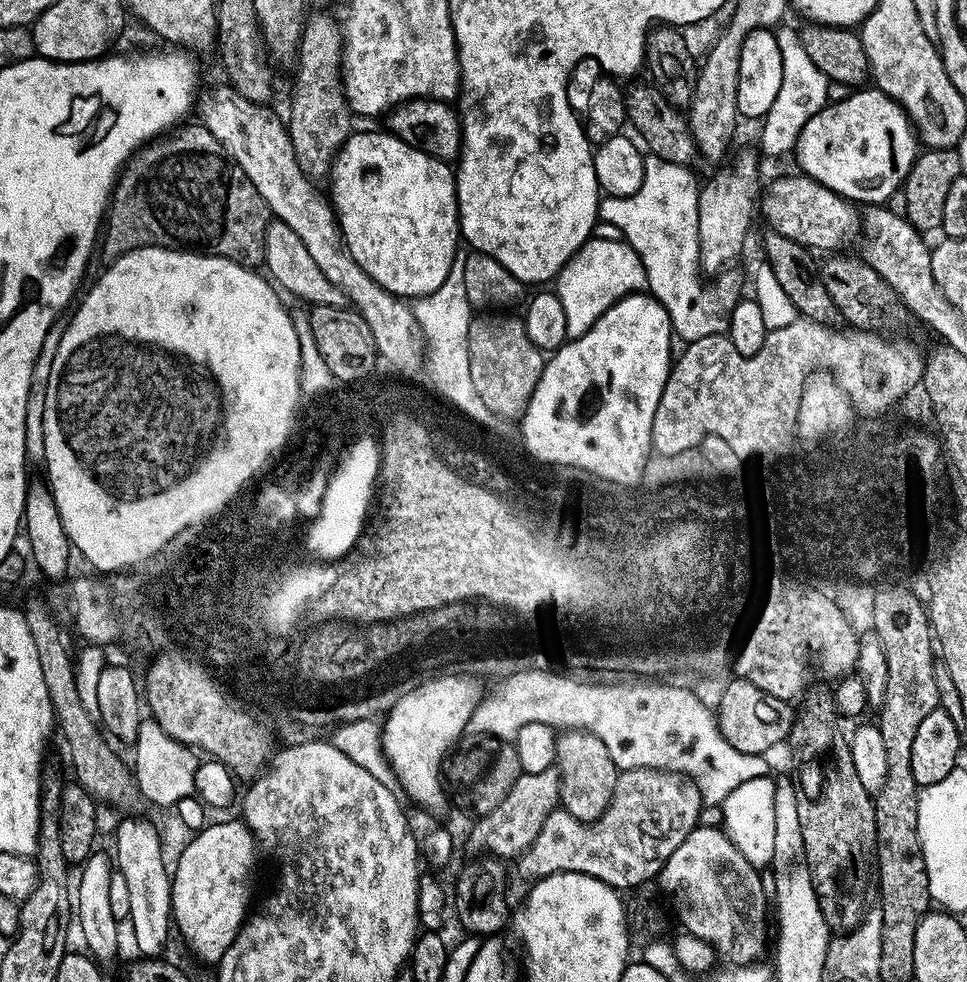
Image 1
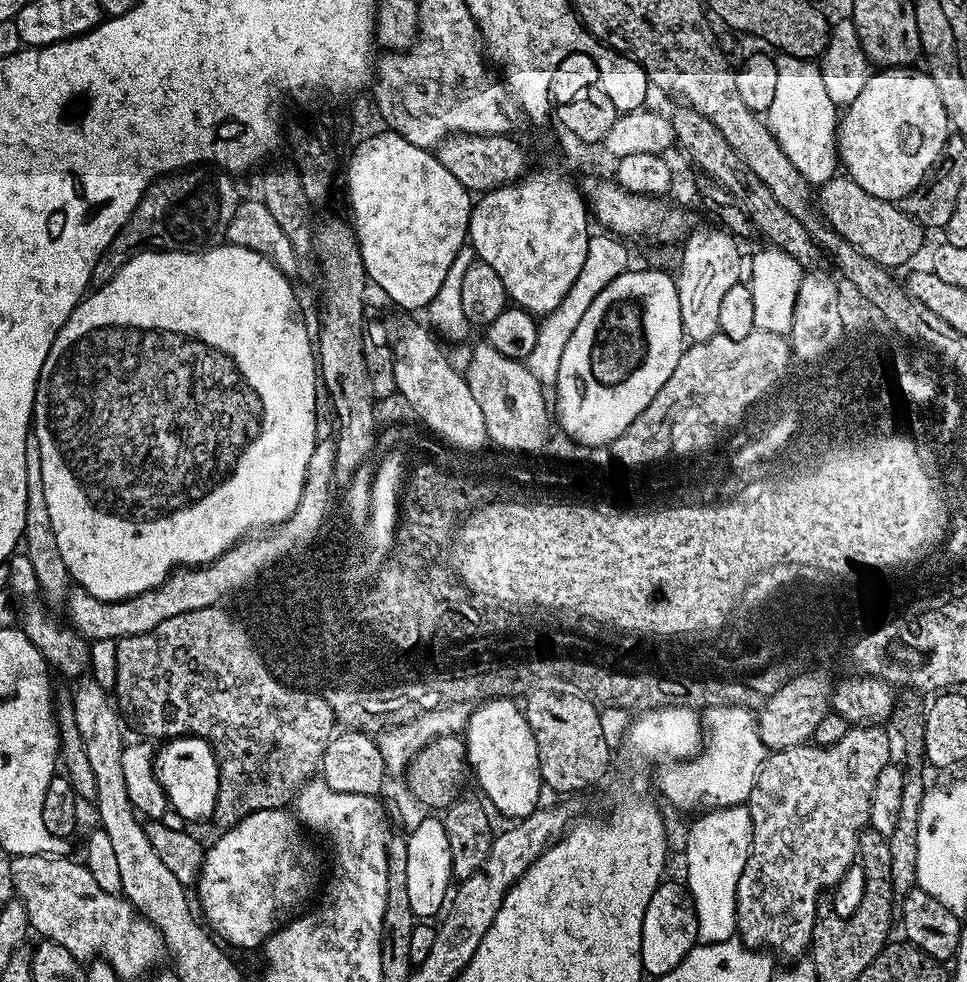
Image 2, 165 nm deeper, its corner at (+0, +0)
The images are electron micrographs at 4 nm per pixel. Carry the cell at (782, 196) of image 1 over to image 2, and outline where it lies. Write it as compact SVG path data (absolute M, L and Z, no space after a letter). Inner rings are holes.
M837 174L819 186L818 211L839 236L854 246L854 250L866 254L866 258L889 270L897 270L910 263L924 244L925 229L915 224L901 210L899 203L866 194L858 182L844 174Z

